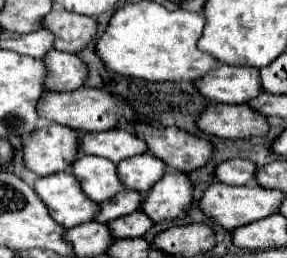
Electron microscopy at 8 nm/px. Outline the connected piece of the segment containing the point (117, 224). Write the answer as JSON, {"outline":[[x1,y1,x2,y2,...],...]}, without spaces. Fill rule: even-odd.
{"outline":[[135,211,133,215,125,215,121,219,113,219,113,221,107,223,109,233,113,235,113,239,141,237,151,225,153,225,153,221,149,217,145,217,143,211]]}

